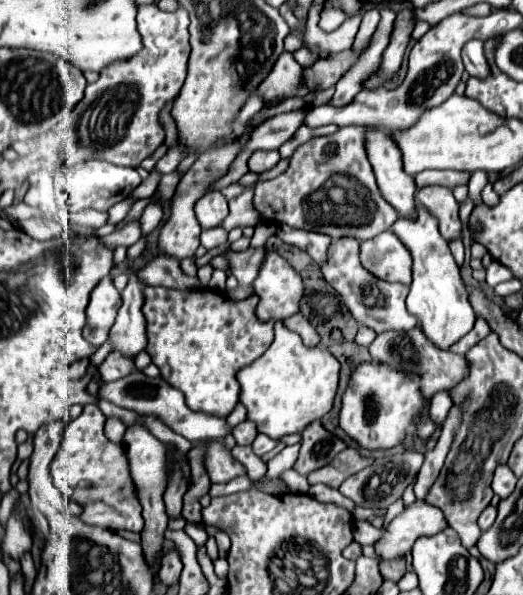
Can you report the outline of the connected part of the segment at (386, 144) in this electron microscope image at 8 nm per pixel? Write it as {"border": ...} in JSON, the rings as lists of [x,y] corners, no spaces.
{"border":[[[369,128],[365,132],[365,150],[367,150],[367,158],[369,158],[371,166],[373,166],[373,172],[375,172],[375,178],[377,178],[377,186],[379,186],[383,198],[397,210],[399,216],[413,218],[415,216],[415,182],[403,170],[401,150],[393,142],[393,136],[383,132],[383,130],[379,130],[379,128]]]}

